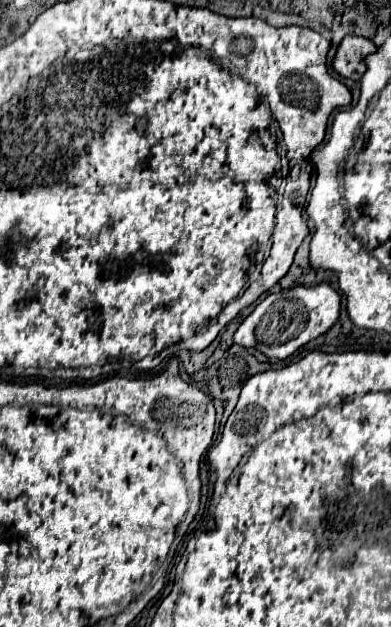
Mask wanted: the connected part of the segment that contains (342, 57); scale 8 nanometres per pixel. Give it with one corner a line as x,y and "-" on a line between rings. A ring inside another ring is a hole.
346,36
336,54
334,54
334,60
332,60
332,68
344,76
344,78
350,78
350,80
358,80
364,72
362,68
362,60
364,56
368,56
370,52
374,52
374,44
368,40
368,38
362,38
362,36

